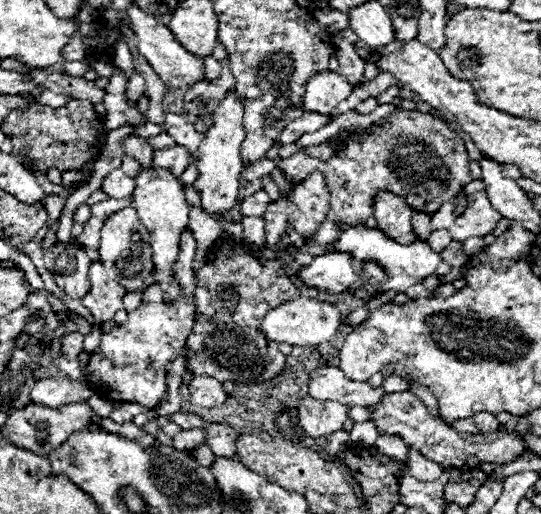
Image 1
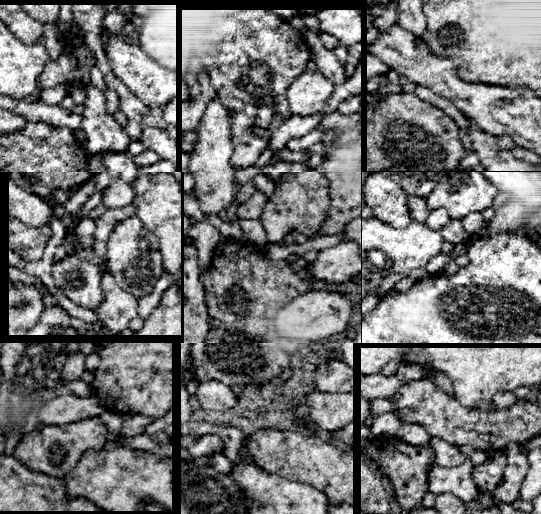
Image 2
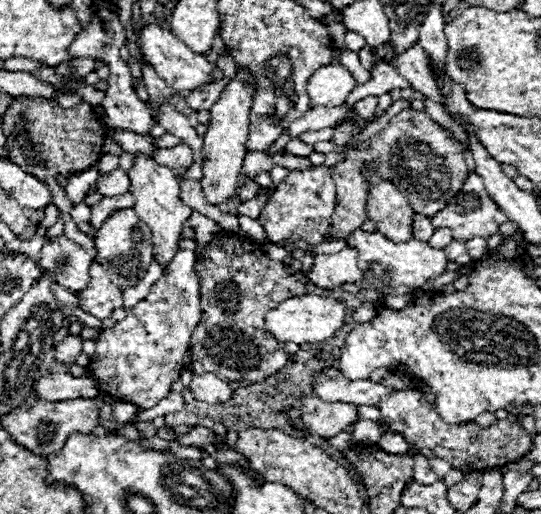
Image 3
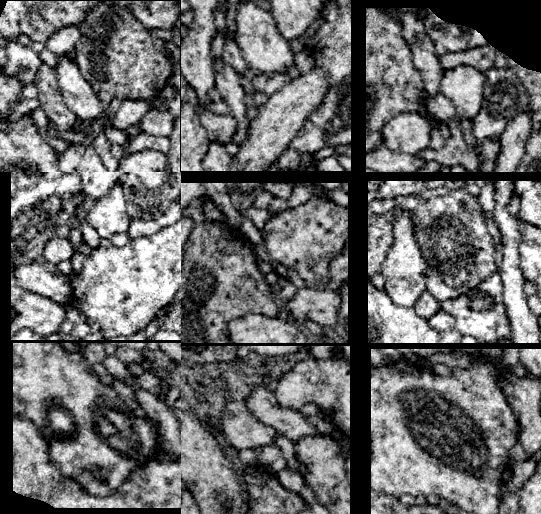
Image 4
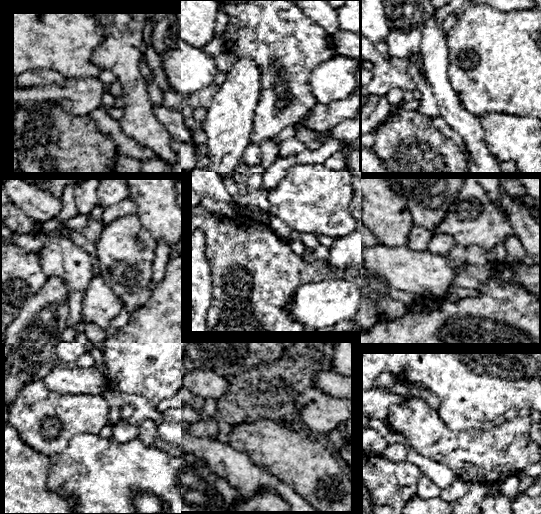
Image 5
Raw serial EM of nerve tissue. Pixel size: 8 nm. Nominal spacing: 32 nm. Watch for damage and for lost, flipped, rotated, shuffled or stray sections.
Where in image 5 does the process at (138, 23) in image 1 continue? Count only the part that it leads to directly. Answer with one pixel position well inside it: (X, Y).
(185, 70)

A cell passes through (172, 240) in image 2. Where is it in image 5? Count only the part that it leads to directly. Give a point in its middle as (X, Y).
(156, 194)

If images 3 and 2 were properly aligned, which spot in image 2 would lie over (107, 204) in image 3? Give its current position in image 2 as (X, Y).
(111, 215)

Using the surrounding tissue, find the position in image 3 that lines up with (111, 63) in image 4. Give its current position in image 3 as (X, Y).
(44, 148)

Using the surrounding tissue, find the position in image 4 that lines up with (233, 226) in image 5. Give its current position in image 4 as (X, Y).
(221, 232)

